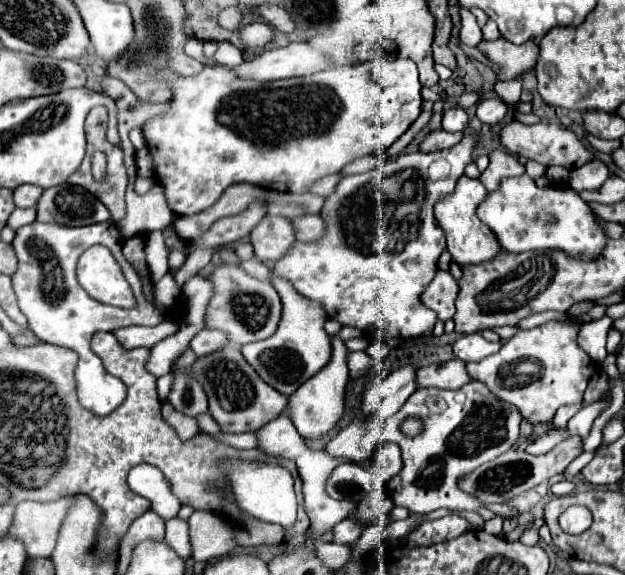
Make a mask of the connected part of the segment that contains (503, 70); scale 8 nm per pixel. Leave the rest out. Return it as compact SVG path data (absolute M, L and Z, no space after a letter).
M502 35L494 41L482 39L476 49L480 49L482 55L498 67L496 81L512 81L518 75L526 75L526 71L532 73L538 59L536 43L522 43L522 47L514 47L514 43L506 43Z

